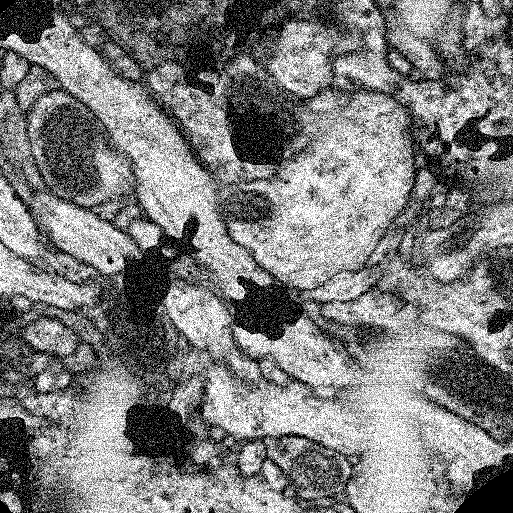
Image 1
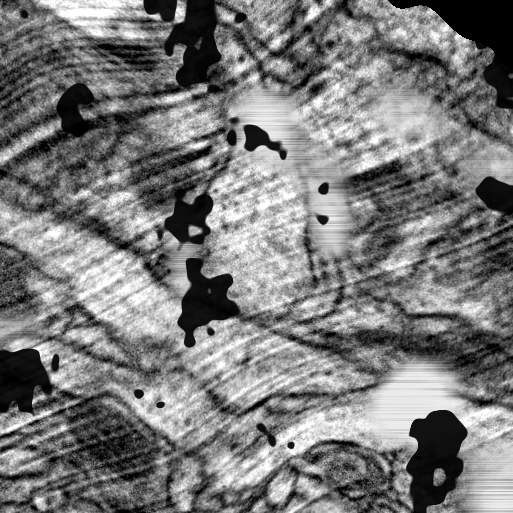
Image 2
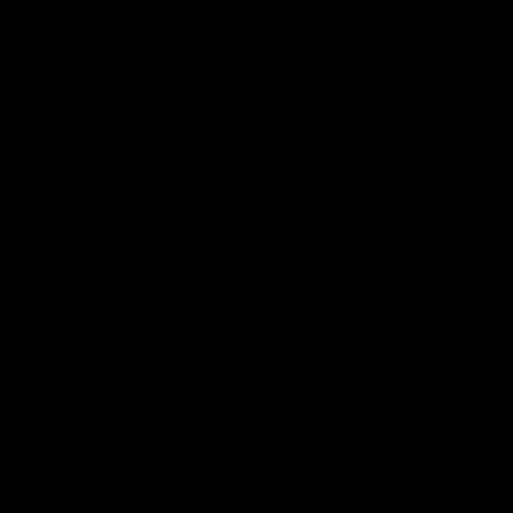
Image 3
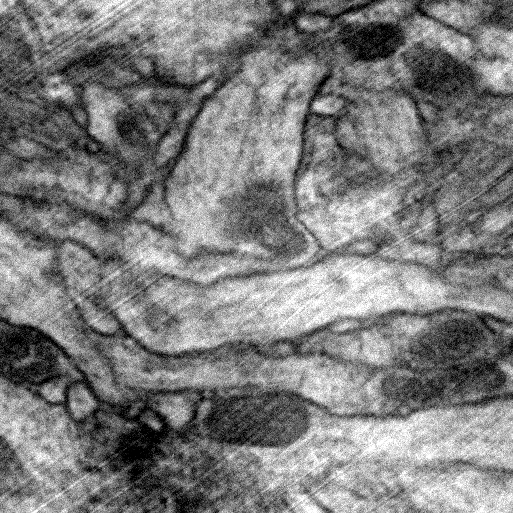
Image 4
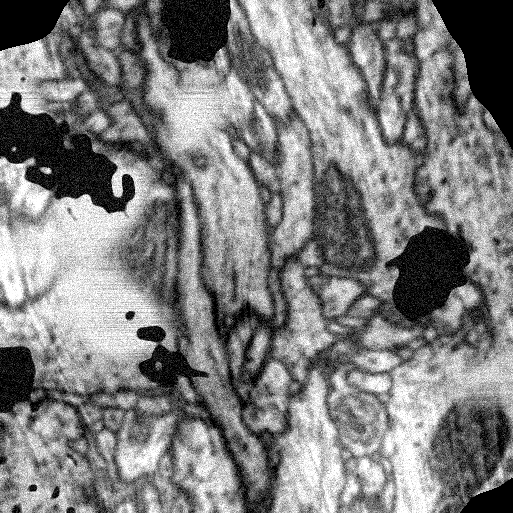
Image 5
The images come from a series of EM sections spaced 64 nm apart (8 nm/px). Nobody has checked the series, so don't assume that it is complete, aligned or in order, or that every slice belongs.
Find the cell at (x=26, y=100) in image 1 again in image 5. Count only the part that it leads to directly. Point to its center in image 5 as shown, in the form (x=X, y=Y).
(x=154, y=7)

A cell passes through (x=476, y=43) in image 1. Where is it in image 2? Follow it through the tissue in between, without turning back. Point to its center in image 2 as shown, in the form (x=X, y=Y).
(x=312, y=17)

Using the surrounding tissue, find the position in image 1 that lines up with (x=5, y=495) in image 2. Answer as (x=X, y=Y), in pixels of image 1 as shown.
(x=18, y=363)

